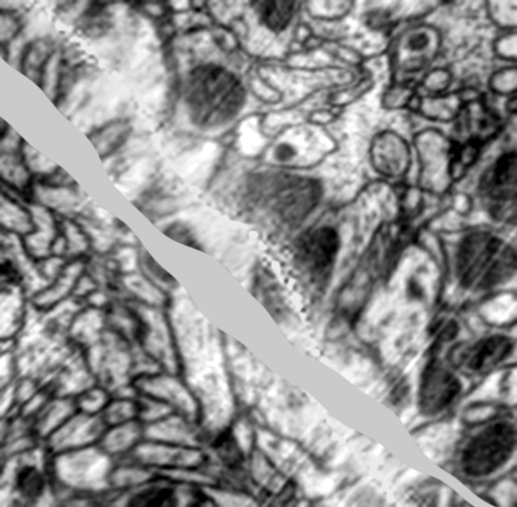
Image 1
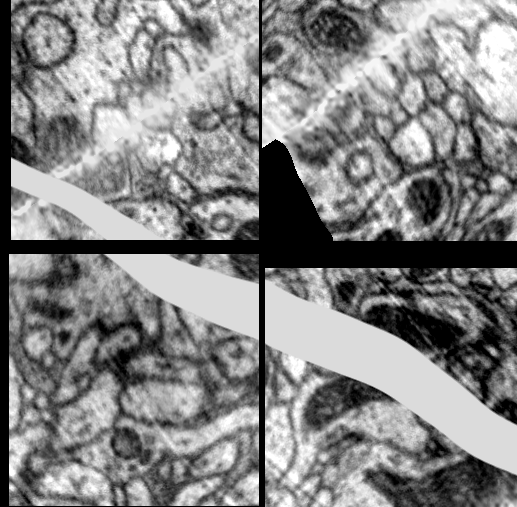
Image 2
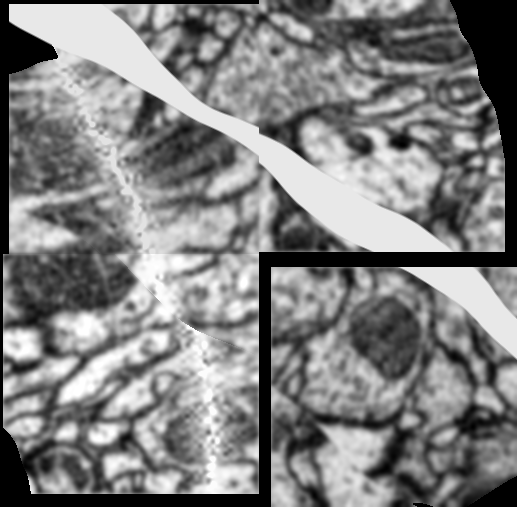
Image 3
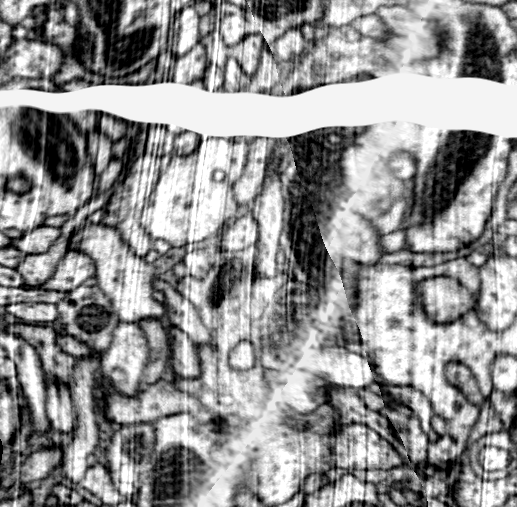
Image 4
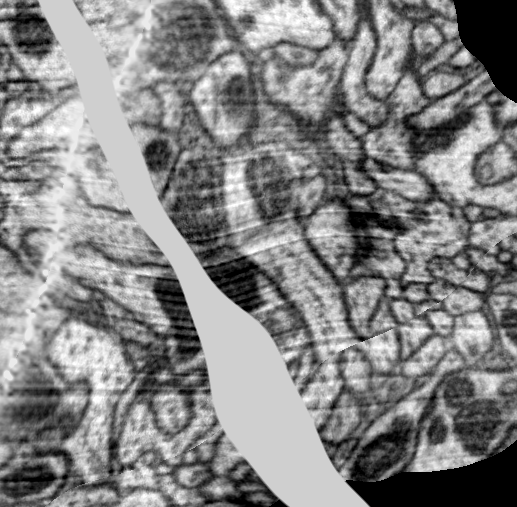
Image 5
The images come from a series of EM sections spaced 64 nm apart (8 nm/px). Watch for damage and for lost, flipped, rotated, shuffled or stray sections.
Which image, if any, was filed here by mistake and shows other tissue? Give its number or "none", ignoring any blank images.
3

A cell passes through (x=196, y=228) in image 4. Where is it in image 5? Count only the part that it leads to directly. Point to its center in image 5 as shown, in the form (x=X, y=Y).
(x=380, y=259)

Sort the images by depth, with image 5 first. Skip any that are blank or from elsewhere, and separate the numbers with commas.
5, 1, 2, 4

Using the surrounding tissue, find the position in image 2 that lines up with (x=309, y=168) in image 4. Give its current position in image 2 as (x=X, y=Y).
(x=441, y=506)

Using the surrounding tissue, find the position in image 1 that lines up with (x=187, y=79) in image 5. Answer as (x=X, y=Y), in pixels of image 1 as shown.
(x=226, y=134)

